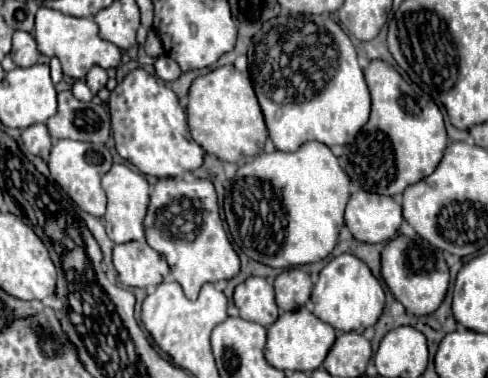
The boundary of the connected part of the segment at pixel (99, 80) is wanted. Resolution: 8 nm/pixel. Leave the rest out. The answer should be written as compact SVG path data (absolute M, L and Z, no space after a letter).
M94 66L94 68L86 74L86 84L90 86L90 90L92 90L94 94L96 94L100 88L104 88L106 82L108 82L108 74L106 74L106 70L100 68L100 66Z

